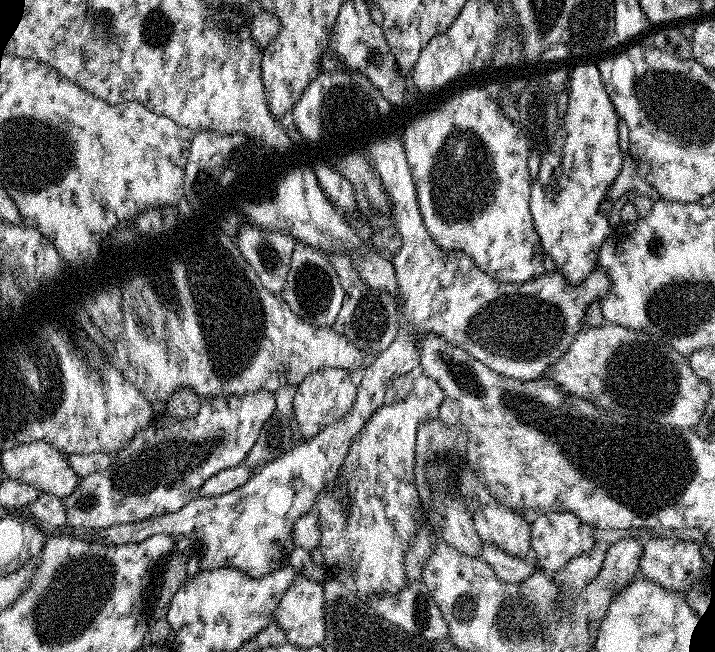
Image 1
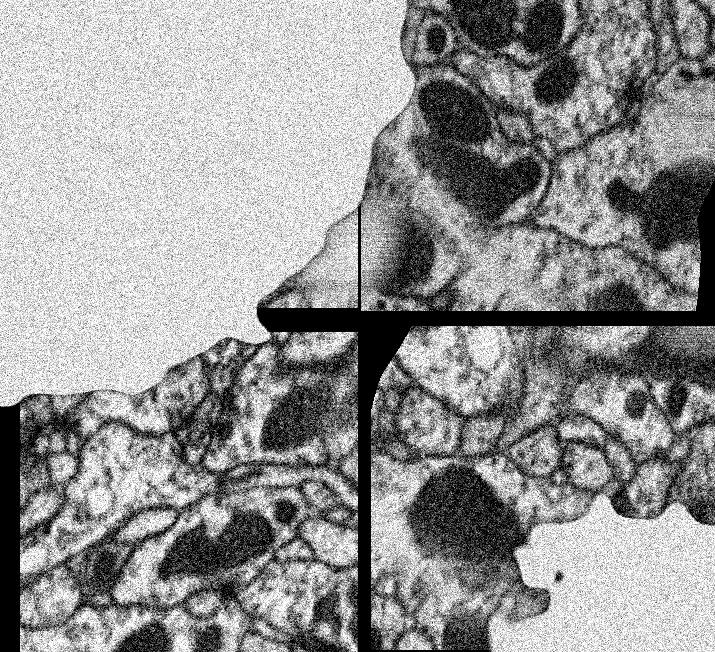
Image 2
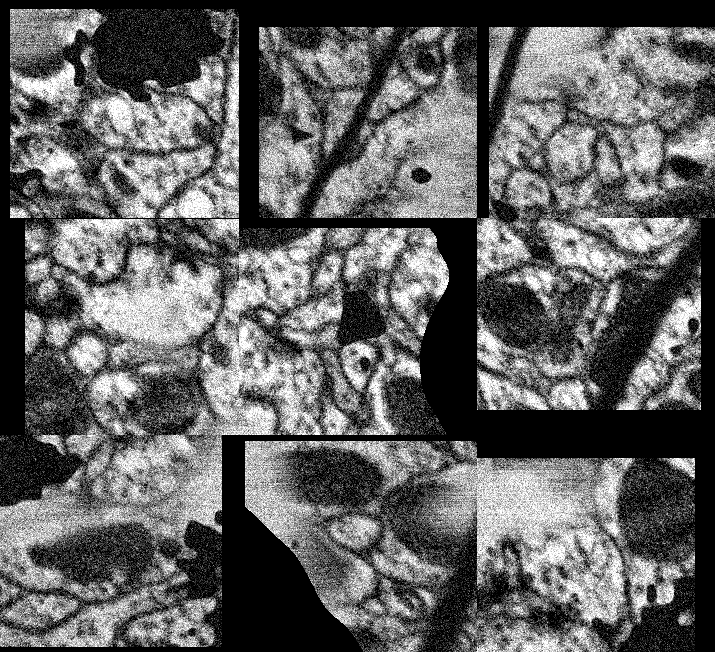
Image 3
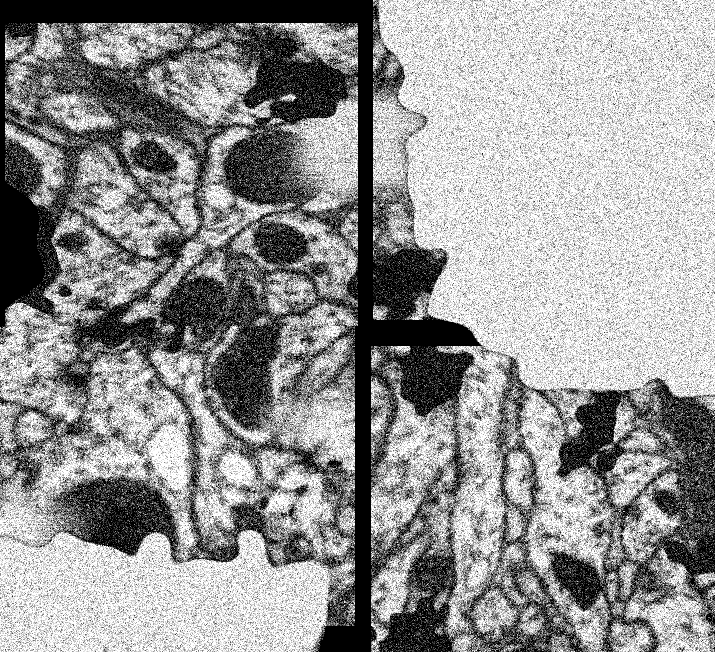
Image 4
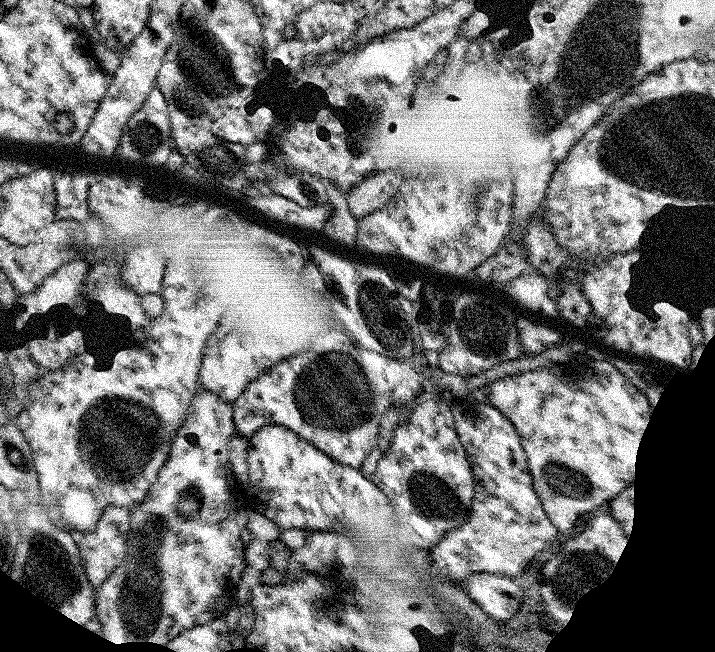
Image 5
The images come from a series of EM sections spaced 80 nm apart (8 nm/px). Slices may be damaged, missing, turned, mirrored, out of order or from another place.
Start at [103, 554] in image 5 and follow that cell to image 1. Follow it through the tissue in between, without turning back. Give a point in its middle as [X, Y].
[709, 366]

